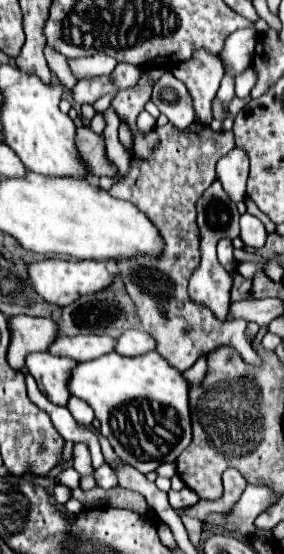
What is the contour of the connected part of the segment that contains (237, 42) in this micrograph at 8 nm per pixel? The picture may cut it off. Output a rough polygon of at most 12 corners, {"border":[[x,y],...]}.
{"border":[[257,30],[227,36],[219,58],[237,78],[249,68]]}

